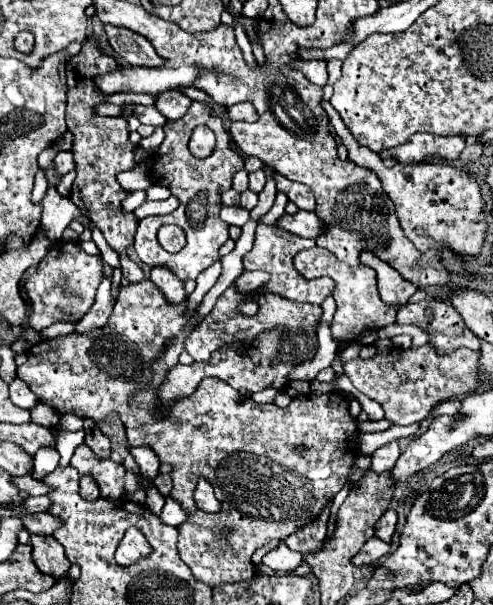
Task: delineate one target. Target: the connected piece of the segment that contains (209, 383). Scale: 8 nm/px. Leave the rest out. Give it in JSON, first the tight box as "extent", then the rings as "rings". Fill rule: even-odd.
{"extent":[17,280,359,588],"rings":[[[151,280],[123,286],[107,328],[89,332],[87,336],[69,334],[31,346],[27,352],[27,362],[17,368],[17,376],[31,388],[39,402],[47,404],[57,414],[77,414],[81,418],[93,418],[99,422],[111,412],[117,412],[125,424],[129,446],[149,446],[155,450],[161,462],[173,466],[173,490],[169,496],[173,500],[179,500],[187,512],[187,520],[177,528],[177,550],[181,560],[191,568],[195,580],[213,588],[219,584],[249,580],[255,572],[251,554],[257,548],[265,546],[269,540],[285,540],[311,520],[319,518],[323,508],[335,498],[335,494],[345,486],[349,478],[357,456],[359,430],[357,420],[349,414],[347,400],[337,392],[321,396],[295,396],[287,408],[279,408],[275,404],[257,404],[253,398],[239,394],[235,388],[215,378],[203,380],[203,384],[199,384],[199,388],[187,400],[179,400],[179,404],[171,408],[171,414],[165,414],[163,418],[153,416],[155,388],[159,388],[167,368],[173,368],[179,362],[177,358],[183,352],[183,342],[189,336],[185,332],[185,324],[193,312],[185,316],[185,306],[187,302],[179,306],[167,304]],[[171,336],[177,336],[177,340],[163,354],[163,342]],[[131,394],[135,394],[133,402],[129,400]],[[297,444],[303,444],[303,450],[297,450]],[[199,476],[205,476],[213,488],[217,488],[217,498],[223,504],[223,510],[219,514],[207,514],[195,506],[193,490]],[[223,528],[235,530],[233,544],[225,542],[219,536]],[[215,540],[219,540],[221,548],[225,548],[223,556],[219,556],[219,548],[215,554],[211,554],[209,548],[215,544]]]}

